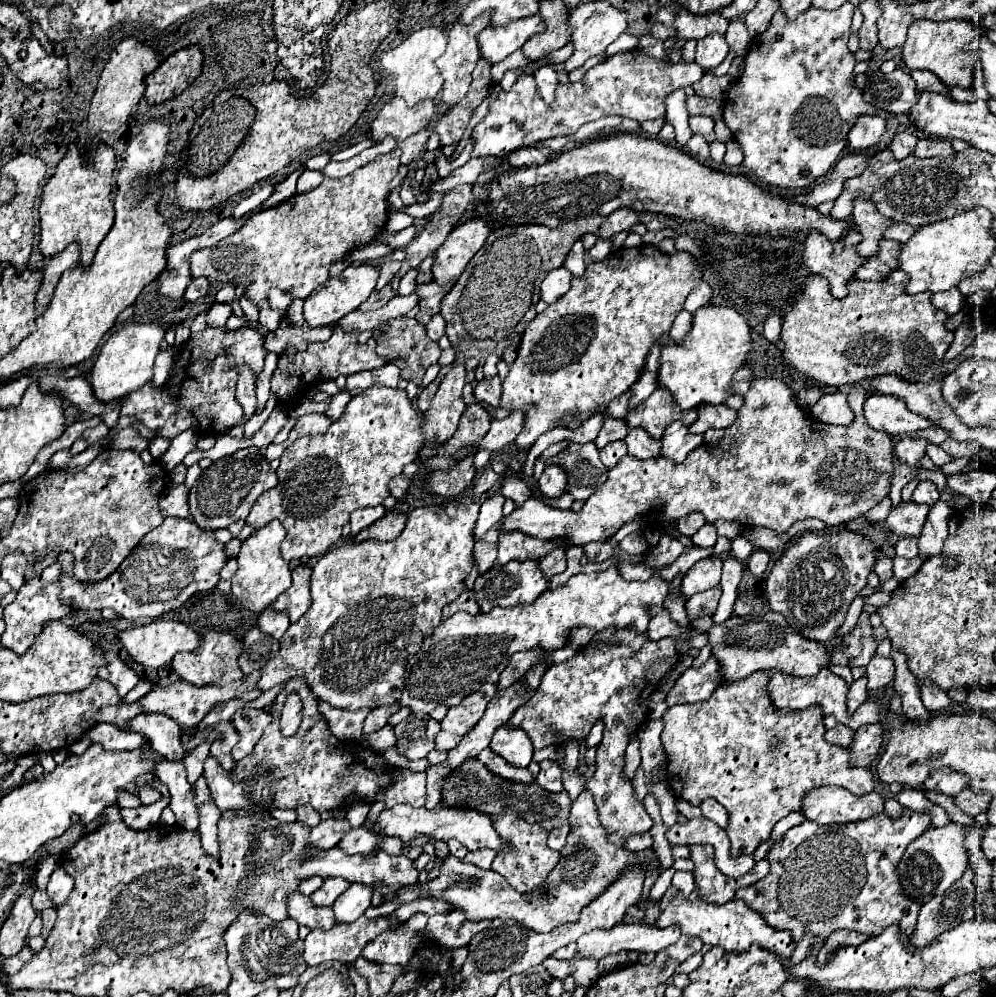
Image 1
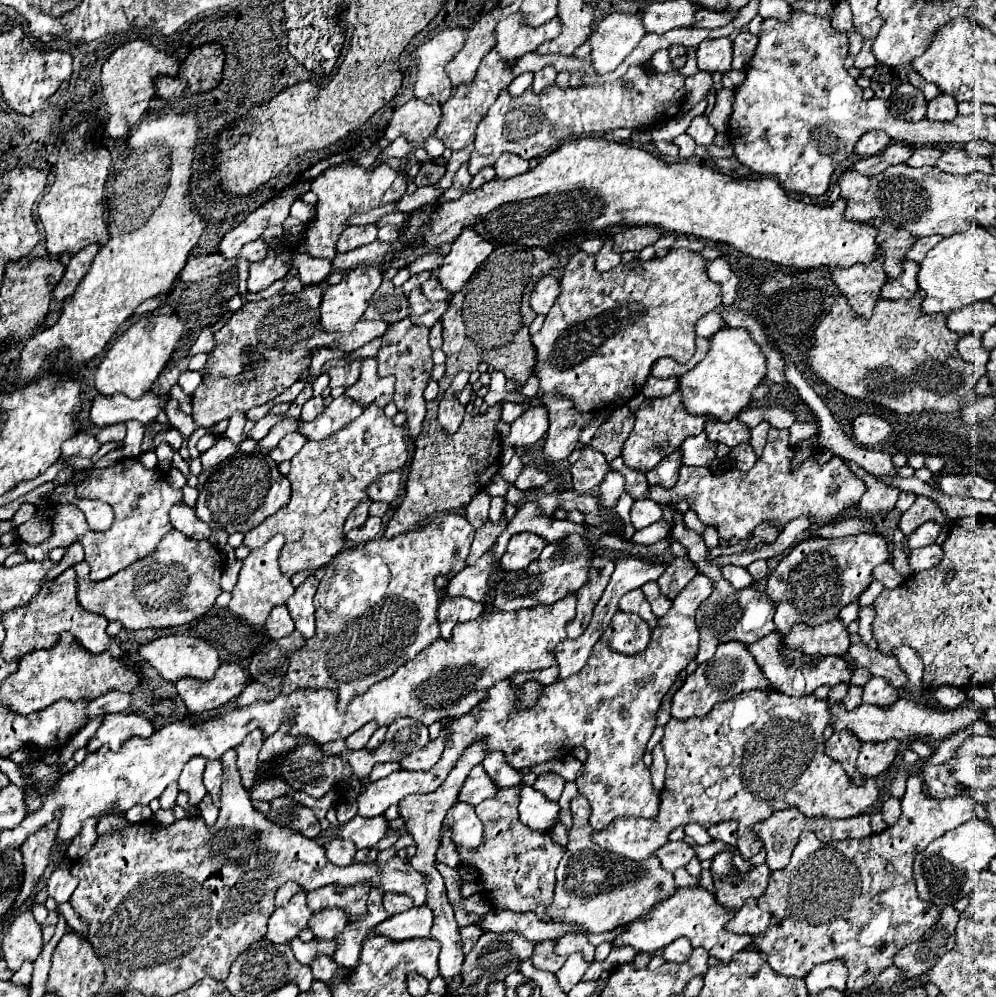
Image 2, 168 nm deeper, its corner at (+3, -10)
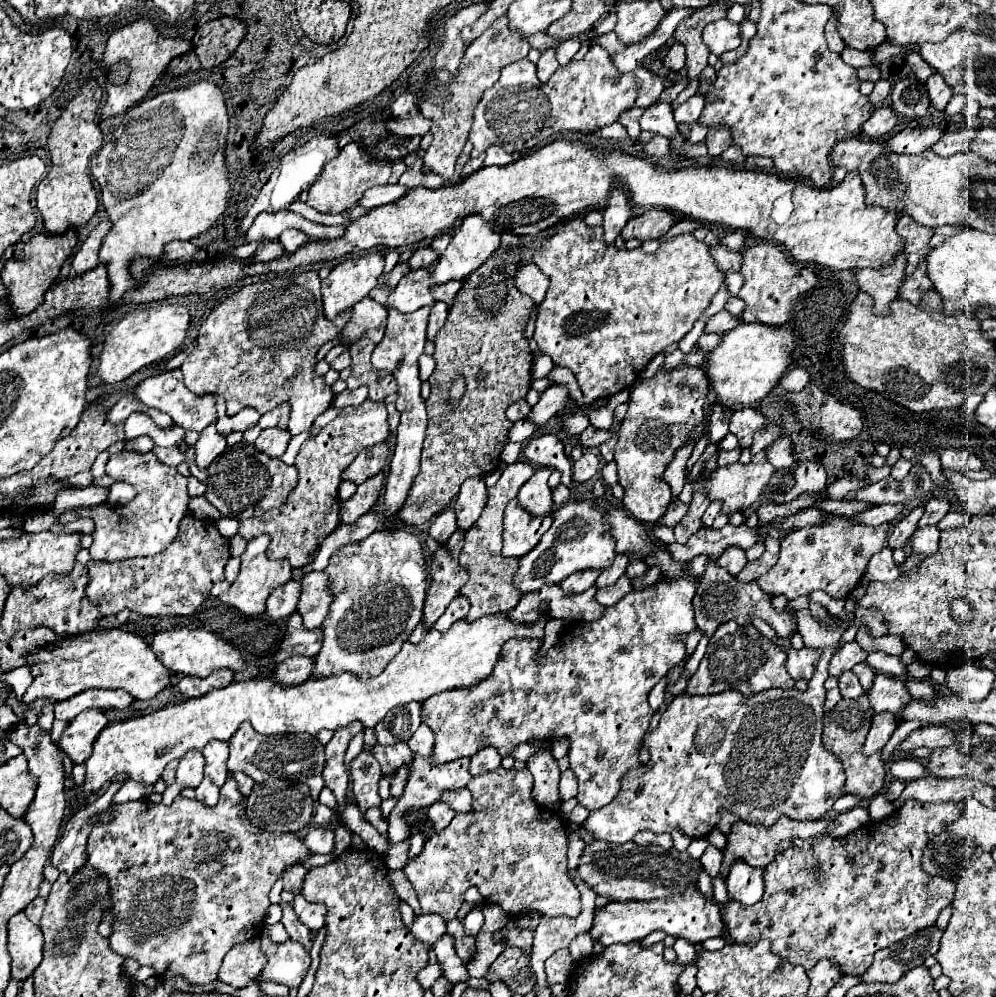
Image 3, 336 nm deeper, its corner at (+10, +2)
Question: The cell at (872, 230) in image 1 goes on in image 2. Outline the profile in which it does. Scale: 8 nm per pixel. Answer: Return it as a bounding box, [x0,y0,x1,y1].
[872,219,914,277]

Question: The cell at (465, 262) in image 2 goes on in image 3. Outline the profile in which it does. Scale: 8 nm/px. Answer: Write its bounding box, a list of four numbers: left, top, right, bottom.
[433,215,501,285]

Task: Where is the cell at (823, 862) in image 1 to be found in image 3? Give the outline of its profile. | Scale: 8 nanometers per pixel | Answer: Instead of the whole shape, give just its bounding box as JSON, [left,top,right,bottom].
[725,799,961,975]

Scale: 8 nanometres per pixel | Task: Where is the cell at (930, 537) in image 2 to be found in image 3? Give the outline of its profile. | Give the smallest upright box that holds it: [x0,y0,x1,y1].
[919,499,951,527]

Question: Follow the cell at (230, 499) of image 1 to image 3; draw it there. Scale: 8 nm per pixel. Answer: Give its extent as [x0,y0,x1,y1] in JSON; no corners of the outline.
[205,443,297,521]

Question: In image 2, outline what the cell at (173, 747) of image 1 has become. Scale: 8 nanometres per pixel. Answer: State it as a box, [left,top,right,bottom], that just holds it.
[86,713,154,753]

